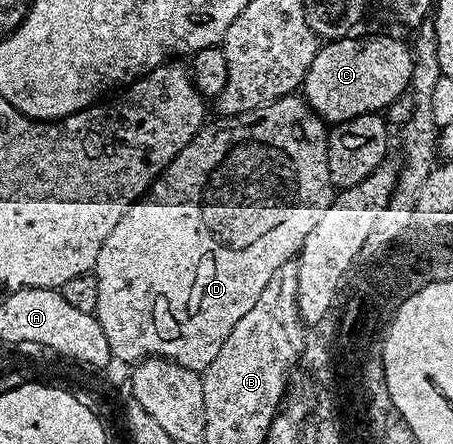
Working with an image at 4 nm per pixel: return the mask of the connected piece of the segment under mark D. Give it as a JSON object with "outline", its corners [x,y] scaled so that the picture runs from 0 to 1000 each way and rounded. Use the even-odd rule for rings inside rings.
{"outline":[[[645,214],[623,218],[603,232],[594,232],[585,241],[567,241],[558,250],[541,250],[532,259],[514,259],[512,264],[486,261],[481,270],[483,275],[459,270],[455,279],[450,279],[448,288],[439,295],[439,304],[426,311],[424,318],[369,369],[369,378],[342,401],[322,441],[305,453],[289,455],[289,462],[276,475],[276,484],[267,484],[267,502],[258,502],[258,511],[249,511],[249,520],[241,525],[241,538],[232,538],[232,547],[223,552],[223,568],[214,574],[214,592],[205,608],[205,622],[212,628],[214,642],[214,691],[208,700],[208,709],[232,745],[232,764],[241,764],[245,802],[256,815],[289,813],[287,818],[305,818],[327,804],[366,804],[369,811],[386,813],[411,831],[453,836],[466,824],[470,809],[479,809],[479,791],[488,791],[488,782],[497,773],[497,764],[506,764],[514,736],[523,736],[523,727],[532,727],[532,718],[541,718],[541,700],[556,696],[567,682],[567,673],[576,673],[576,655],[585,655],[585,646],[594,646],[594,637],[605,628],[611,619],[611,610],[627,592],[645,586],[645,581],[658,572],[673,547],[673,538],[682,529],[682,520],[691,520],[691,511],[700,511],[700,500],[709,495],[709,484],[717,484],[722,468],[733,462],[735,419],[728,403],[726,367],[722,365],[722,311],[726,291],[717,279],[715,266],[706,264],[704,257],[678,234],[667,216]]]}

